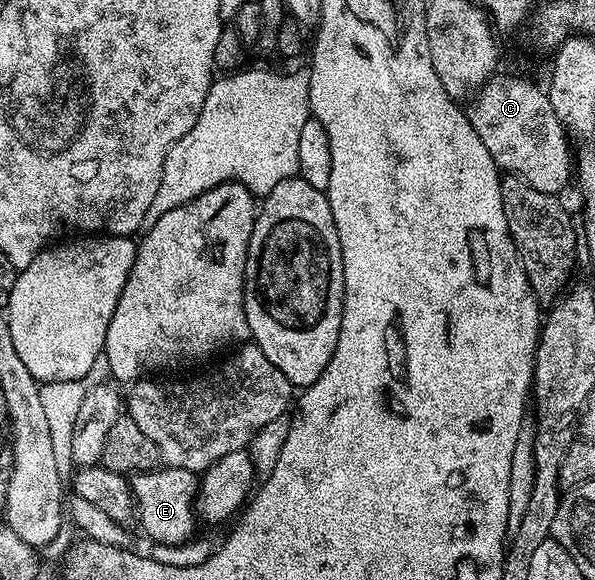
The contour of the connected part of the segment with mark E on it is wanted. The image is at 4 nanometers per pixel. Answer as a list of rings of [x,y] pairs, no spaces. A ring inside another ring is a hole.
[[[157,467],[151,473],[131,474],[132,499],[136,503],[135,516],[149,537],[158,545],[177,545],[191,541],[197,532],[198,518],[194,512],[196,493],[200,490],[200,477],[185,469]]]

